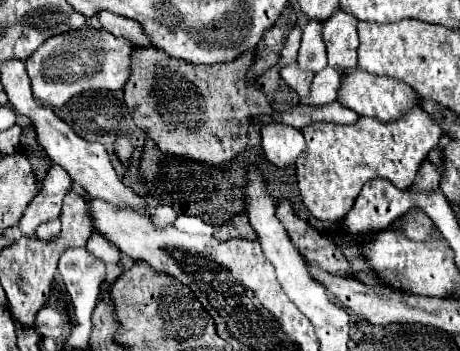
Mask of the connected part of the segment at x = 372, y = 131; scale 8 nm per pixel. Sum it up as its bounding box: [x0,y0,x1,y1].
[297,112,441,220]

